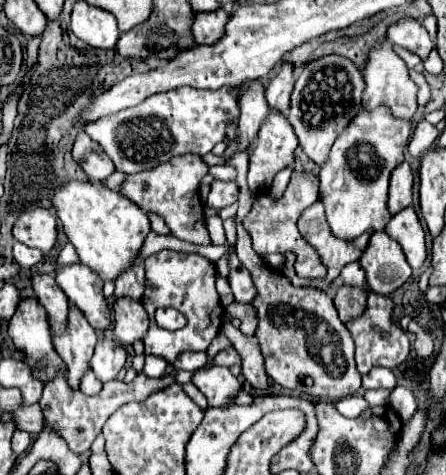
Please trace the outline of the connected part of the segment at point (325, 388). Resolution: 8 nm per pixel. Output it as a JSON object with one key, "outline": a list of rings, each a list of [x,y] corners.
{"outline":[[[236,223],[236,255],[242,261],[242,265],[252,273],[254,285],[258,289],[256,299],[252,305],[258,311],[258,329],[256,337],[260,341],[260,349],[266,359],[266,373],[282,387],[292,389],[292,391],[304,391],[302,395],[310,397],[320,397],[320,399],[342,399],[348,395],[358,393],[360,389],[360,373],[356,373],[352,353],[352,337],[348,337],[348,329],[344,329],[344,323],[340,323],[340,317],[336,313],[336,307],[332,305],[332,297],[320,289],[306,289],[306,287],[292,287],[286,277],[282,277],[276,269],[268,267],[260,255],[252,249],[252,241],[248,237],[248,231],[242,227],[242,223]]]}

